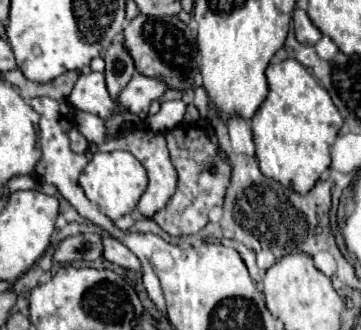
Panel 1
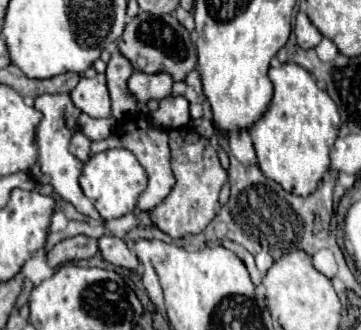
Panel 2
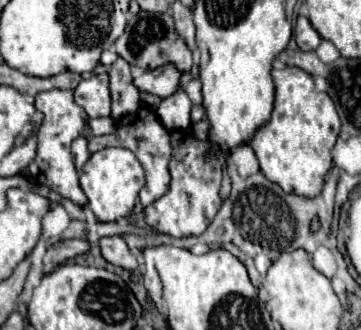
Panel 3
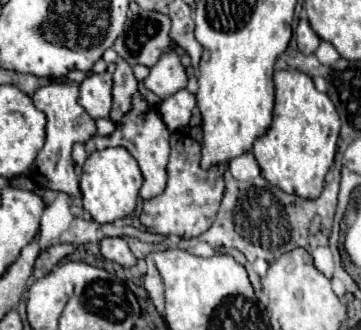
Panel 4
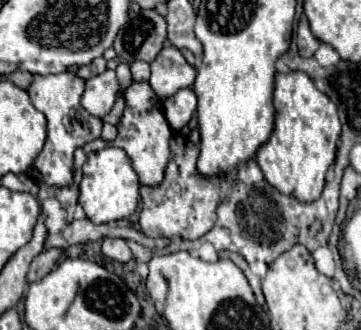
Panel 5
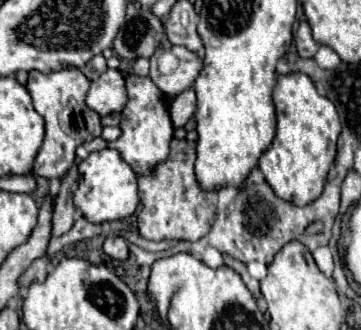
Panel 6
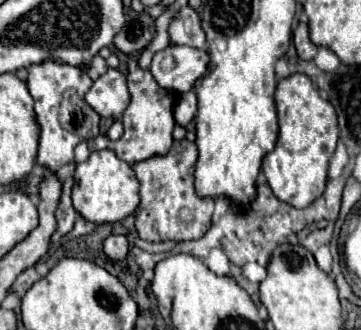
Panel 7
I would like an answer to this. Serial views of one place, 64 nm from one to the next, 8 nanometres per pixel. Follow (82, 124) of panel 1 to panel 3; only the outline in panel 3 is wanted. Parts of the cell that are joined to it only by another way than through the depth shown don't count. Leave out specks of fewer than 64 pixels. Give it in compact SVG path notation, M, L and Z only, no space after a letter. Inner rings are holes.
M96 118L96 120L88 120L90 130L94 136L104 136L104 134L112 134L114 132L114 120L112 118Z

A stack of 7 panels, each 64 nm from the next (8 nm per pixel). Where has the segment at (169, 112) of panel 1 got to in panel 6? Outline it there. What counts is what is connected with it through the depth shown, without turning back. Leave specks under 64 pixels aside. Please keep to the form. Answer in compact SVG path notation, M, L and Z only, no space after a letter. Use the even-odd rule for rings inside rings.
M192 88L184 90L176 98L172 98L172 102L170 102L170 114L172 114L174 126L176 128L184 126L192 118L194 108L196 108L196 94L194 94Z

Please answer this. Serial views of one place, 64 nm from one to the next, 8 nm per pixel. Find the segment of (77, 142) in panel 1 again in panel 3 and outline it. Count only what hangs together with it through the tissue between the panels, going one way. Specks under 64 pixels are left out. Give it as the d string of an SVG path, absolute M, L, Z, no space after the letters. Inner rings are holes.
M76 138L76 140L72 142L72 156L74 156L74 162L76 162L78 172L80 172L80 168L84 166L84 162L88 160L88 156L90 156L86 144L88 144L86 138Z

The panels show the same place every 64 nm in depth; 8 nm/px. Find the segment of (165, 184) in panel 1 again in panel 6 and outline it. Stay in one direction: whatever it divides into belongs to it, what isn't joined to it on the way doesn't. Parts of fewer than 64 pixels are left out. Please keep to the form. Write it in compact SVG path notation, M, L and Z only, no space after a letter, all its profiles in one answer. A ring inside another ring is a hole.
M128 74L126 76L126 90L128 90L128 104L122 110L122 120L120 120L120 128L122 128L122 136L114 142L106 142L102 138L84 142L84 148L88 152L94 150L104 150L104 148L116 148L120 152L120 156L132 166L134 172L138 174L146 174L150 172L158 162L168 158L168 148L170 148L170 140L172 140L172 120L168 116L168 96L164 96L164 92L160 92L160 88L156 88L156 84L152 82L150 76L136 76L136 74Z

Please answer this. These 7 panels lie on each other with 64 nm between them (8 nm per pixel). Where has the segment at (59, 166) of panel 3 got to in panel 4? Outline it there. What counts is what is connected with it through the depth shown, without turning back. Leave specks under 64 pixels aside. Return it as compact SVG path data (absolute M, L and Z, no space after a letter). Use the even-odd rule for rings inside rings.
M52 80L46 86L40 86L32 94L32 102L38 110L46 114L46 142L40 154L36 156L36 166L40 174L46 178L46 188L70 194L70 196L80 196L78 188L78 178L74 174L74 162L72 162L72 146L76 142L86 144L92 136L96 136L96 122L84 112L84 108L78 104L78 94L80 94L80 84L68 82L68 80Z

